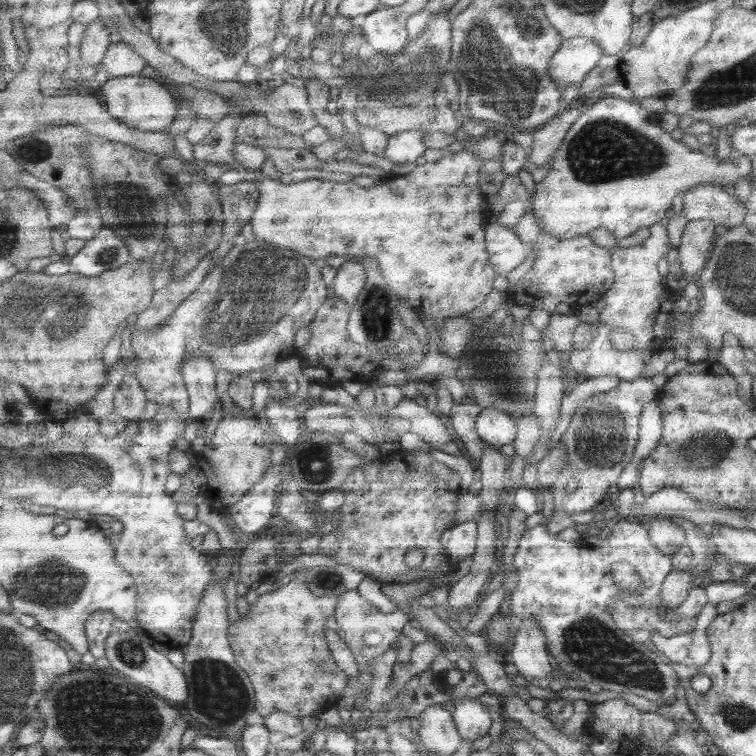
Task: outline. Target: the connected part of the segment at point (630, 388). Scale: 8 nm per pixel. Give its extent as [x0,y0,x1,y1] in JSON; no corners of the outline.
[549,378,657,538]

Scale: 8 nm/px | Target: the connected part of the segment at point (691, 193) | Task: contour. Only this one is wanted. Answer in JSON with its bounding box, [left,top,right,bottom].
[681,184,745,230]

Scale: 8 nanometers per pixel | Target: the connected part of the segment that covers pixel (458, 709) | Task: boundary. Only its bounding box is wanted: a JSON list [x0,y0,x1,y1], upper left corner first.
[455,698,491,740]

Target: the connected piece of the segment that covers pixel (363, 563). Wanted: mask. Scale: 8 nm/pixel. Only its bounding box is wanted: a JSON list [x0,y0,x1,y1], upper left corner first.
[321,446,461,586]

